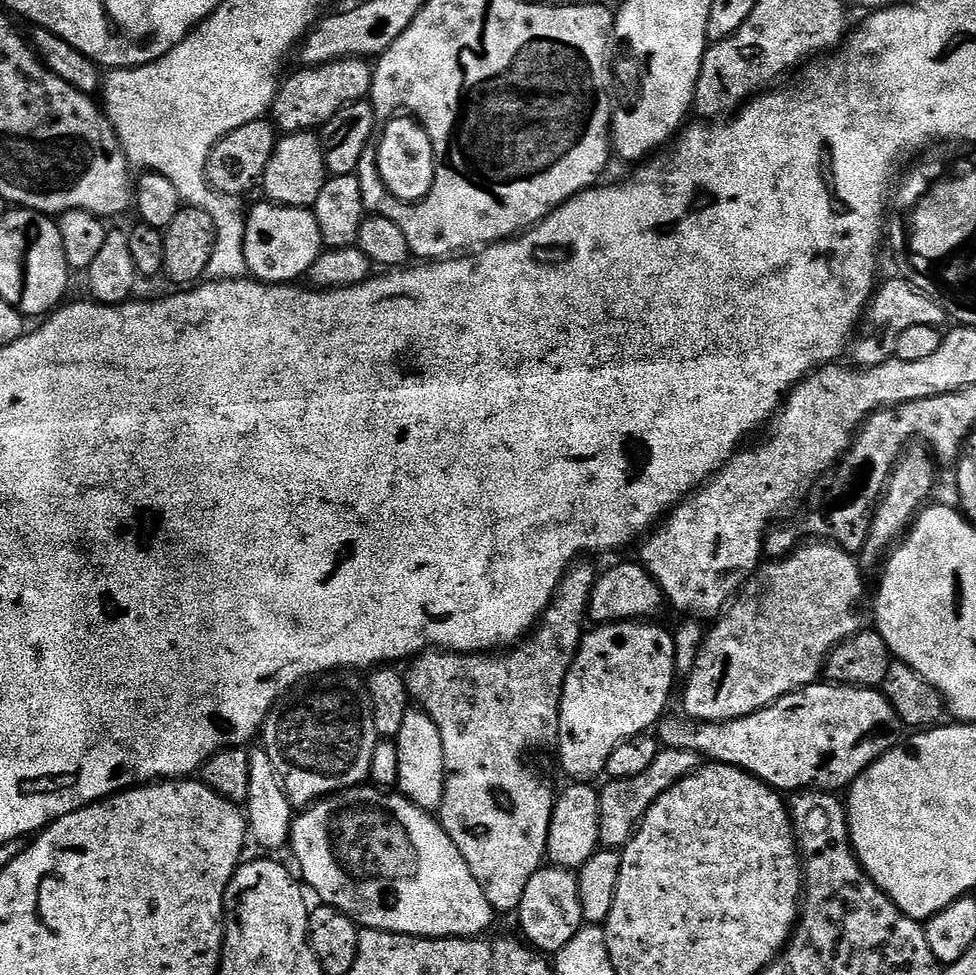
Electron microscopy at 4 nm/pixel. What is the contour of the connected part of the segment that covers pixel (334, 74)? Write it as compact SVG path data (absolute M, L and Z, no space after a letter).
M364 58L335 60L320 64L317 68L303 67L292 77L285 79L276 92L270 119L281 133L311 132L323 129L347 104L365 99L372 90L373 65Z

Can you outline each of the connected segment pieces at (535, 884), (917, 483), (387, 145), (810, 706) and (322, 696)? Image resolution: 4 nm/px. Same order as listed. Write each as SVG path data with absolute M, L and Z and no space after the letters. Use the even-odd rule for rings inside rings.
M542 866L530 878L526 886L526 894L522 894L522 902L518 909L520 928L524 931L523 939L533 949L544 954L560 952L585 927L582 914L582 898L578 894L577 873L567 868Z
M916 442L904 449L895 468L892 469L892 477L888 480L888 486L884 489L871 519L868 541L865 542L862 553L865 565L876 563L879 565L889 549L912 528L922 509L929 503L928 495L936 484L936 467L938 464L933 453L923 443Z
M401 114L385 123L378 136L380 149L374 153L376 171L380 173L380 181L405 204L414 204L424 200L426 194L436 181L436 155L430 142L430 134L420 124L419 120ZM384 128L384 133L383 132Z
M835 682L807 684L799 692L791 692L789 696L775 700L769 708L733 720L702 724L680 714L670 716L661 719L658 725L658 740L664 748L690 750L705 761L741 768L743 772L757 776L781 794L812 789L832 794L837 791L835 788L847 789L877 758L885 756L901 743L906 732L894 706L890 706L883 691Z
M340 670L319 677L318 684L321 688L281 699L270 710L262 729L263 747L270 754L270 762L274 762L274 770L284 783L284 792L296 810L303 810L335 792L361 787L370 777L370 761L374 759L374 746L378 739L372 699L363 675L352 670Z

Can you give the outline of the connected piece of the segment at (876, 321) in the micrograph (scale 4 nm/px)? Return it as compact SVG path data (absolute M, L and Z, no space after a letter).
M903 278L895 279L888 280L885 284L883 281L877 287L866 309L866 323L862 328L865 336L862 337L863 335L861 335L851 345L850 356L852 352L853 358L856 359L853 361L859 367L873 368L882 362L893 359L897 338L906 330L910 330L910 326L934 326L935 328L940 328L943 325L943 320L946 320L944 307L937 300L933 300L931 295L913 287Z

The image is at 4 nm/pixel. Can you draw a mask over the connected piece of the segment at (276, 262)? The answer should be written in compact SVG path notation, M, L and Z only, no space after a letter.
M256 202L247 209L246 212L246 262L249 273L255 279L270 284L290 284L307 277L310 266L320 257L324 248L324 239L318 230L315 211L307 208L291 208L271 202Z

